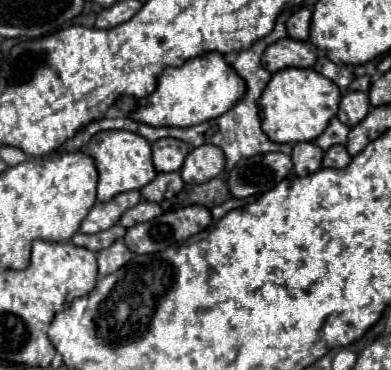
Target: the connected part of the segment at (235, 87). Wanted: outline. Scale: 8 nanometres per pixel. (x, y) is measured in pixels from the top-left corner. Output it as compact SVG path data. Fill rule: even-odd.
M208 52L188 60L180 68L166 68L158 78L158 88L148 98L138 100L140 108L132 114L134 120L150 126L196 126L222 116L246 94L246 82L236 70L226 64L224 54Z

